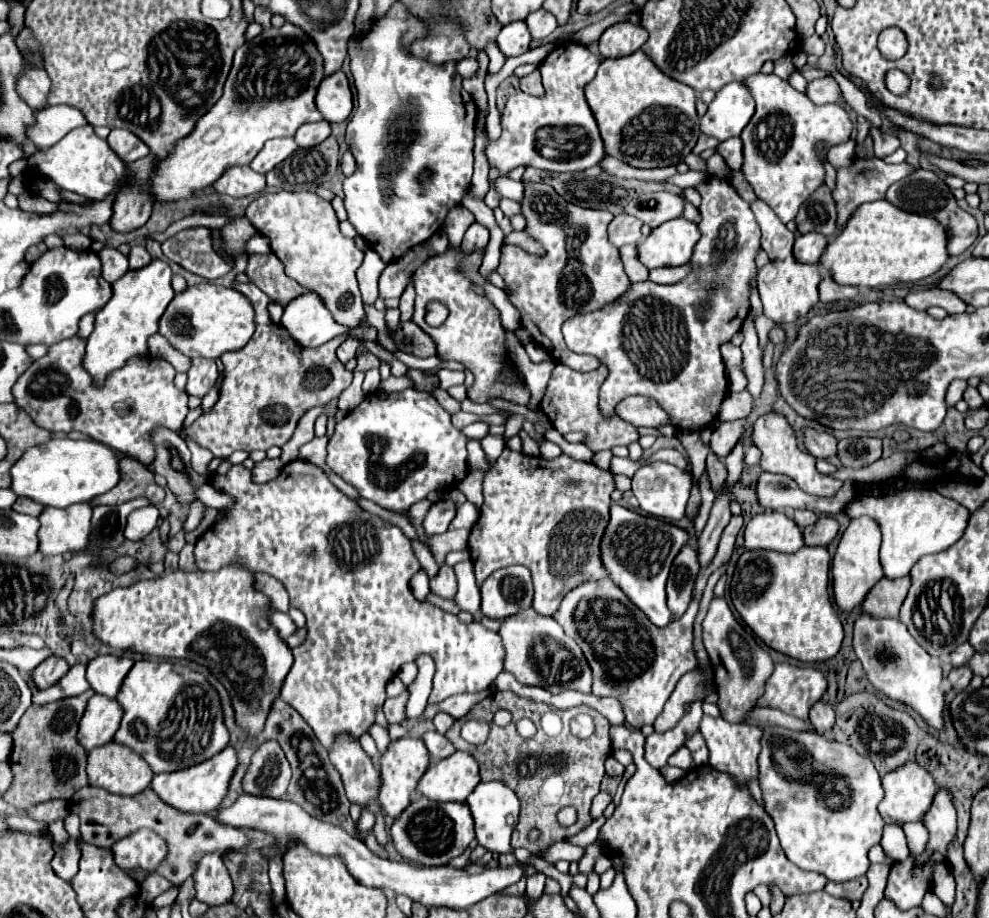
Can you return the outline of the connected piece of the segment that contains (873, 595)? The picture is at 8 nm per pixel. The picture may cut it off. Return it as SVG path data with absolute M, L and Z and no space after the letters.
M882 577L862 601L862 611L870 613L876 619L898 617L900 605L904 603L908 589L910 589L910 577L900 577L900 579Z

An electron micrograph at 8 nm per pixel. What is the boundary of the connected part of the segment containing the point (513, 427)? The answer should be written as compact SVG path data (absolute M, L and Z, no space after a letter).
M512 414L511 417L508 419L505 425L505 432L504 437L506 441L514 436L517 435L522 428L522 424L525 421L525 417L520 414Z

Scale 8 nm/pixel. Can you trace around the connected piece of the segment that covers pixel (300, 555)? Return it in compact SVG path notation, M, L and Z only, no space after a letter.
M292 461L288 465L282 467L280 475L274 479L274 481L268 481L264 485L254 485L252 483L252 473L244 467L244 465L232 465L232 469L226 473L226 475L212 475L210 479L210 485L216 489L216 491L224 491L228 495L232 495L236 499L234 507L226 511L226 519L214 523L198 541L196 541L196 549L194 549L194 555L196 555L196 565L202 569L202 571L218 571L230 563L238 563L242 565L244 569L248 571L254 571L254 573L268 573L276 579L280 579L280 583L284 587L288 587L288 595L290 595L290 607L294 609L300 609L306 617L306 639L302 645L298 645L296 649L292 649L292 655L294 655L294 665L290 669L290 673L286 675L284 683L282 683L282 691L280 691L280 697L290 703L302 717L304 721L314 729L318 741L326 747L326 751L332 749L334 741L336 741L336 735L340 733L348 733L352 737L360 737L364 735L376 721L376 709L380 709L386 701L386 683L398 673L398 669L408 663L408 661L414 661L420 653L428 653L434 663L436 663L436 675L434 675L434 687L432 687L432 693L430 693L430 699L428 703L434 705L434 703L440 703L444 701L446 697L450 695L456 695L456 693L476 693L476 691L484 691L488 689L494 679L498 677L498 673L504 669L504 645L502 645L502 637L494 631L488 631L480 621L472 621L472 623L462 623L459 621L456 615L448 613L431 605L430 603L416 603L414 595L412 595L412 589L410 589L410 579L420 571L420 563L414 555L414 549L412 549L412 543L410 539L402 533L400 527L380 519L378 515L372 515L368 511L364 511L362 507L358 507L356 501L352 501L350 497L346 497L344 493L340 493L330 481L328 477L324 475L322 469L318 469L316 465L308 463L308 461Z

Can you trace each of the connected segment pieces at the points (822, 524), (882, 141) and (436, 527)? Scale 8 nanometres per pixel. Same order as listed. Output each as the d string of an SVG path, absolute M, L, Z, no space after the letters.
M820 517L812 527L804 527L806 545L828 545L838 533L838 523L832 517Z
M872 127L870 129L870 135L874 139L874 153L876 153L876 157L886 157L888 153L892 153L892 151L896 151L900 147L898 137L886 135L878 127Z
M440 499L440 501L432 503L422 525L424 525L428 535L438 535L438 533L444 533L448 529L454 515L456 515L456 503L448 501L448 499Z

